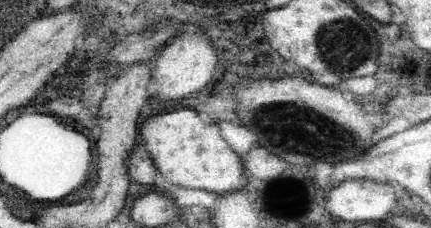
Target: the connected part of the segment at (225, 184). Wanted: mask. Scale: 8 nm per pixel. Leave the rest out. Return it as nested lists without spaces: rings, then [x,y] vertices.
[[[162,109],[160,114],[148,117],[142,123],[140,135],[145,147],[137,145],[128,155],[128,172],[138,183],[153,184],[159,174],[178,187],[202,189],[218,196],[248,185],[243,157],[226,144],[214,121],[194,109]]]

